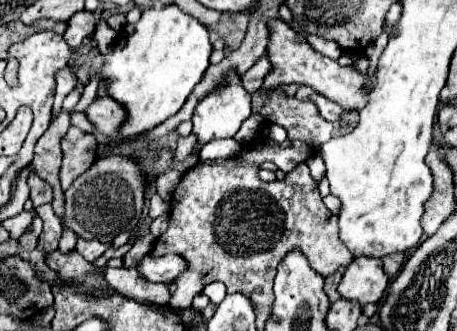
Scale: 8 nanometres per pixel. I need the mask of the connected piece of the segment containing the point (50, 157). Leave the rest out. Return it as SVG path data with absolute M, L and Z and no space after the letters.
M61 110L61 114L51 122L49 130L39 138L35 146L35 158L33 158L33 170L45 178L45 182L51 184L53 188L53 210L61 218L65 214L65 194L59 184L59 170L63 162L63 152L61 152L61 140L69 128L69 114Z

